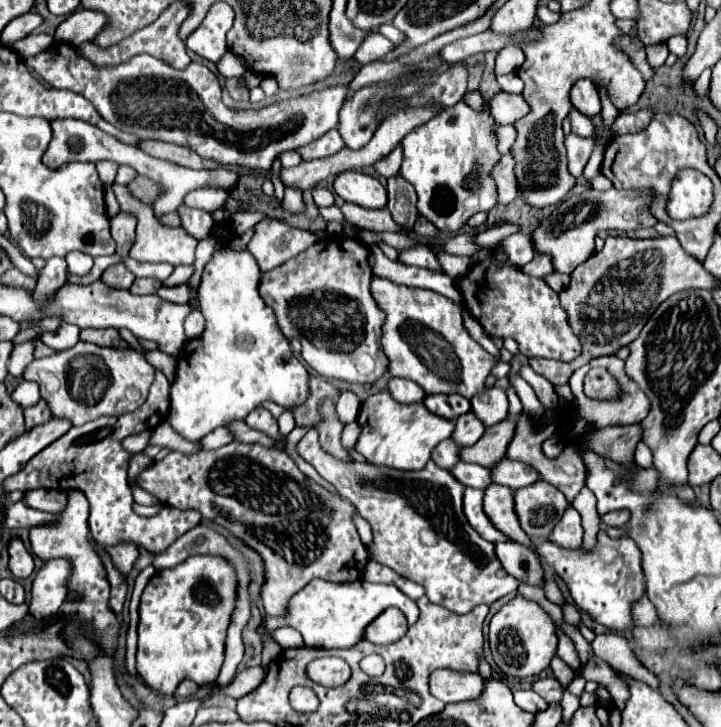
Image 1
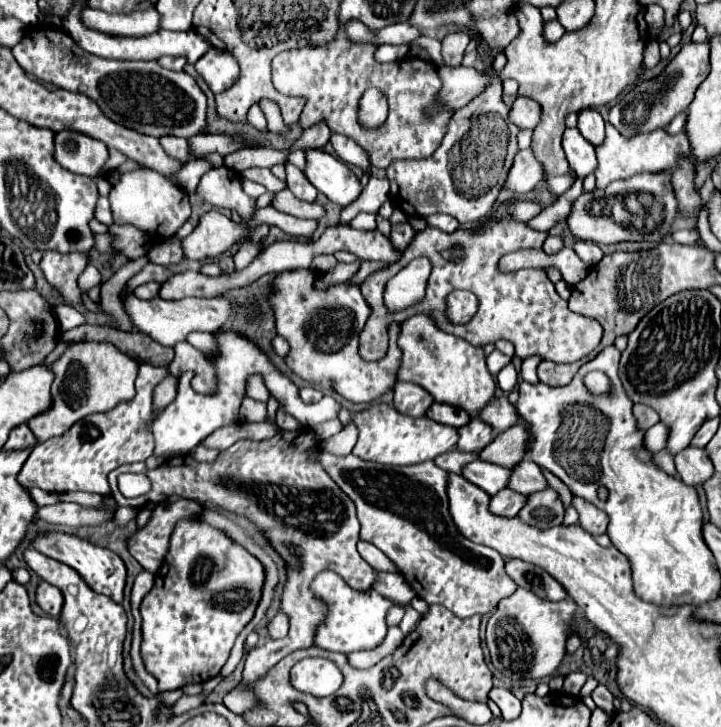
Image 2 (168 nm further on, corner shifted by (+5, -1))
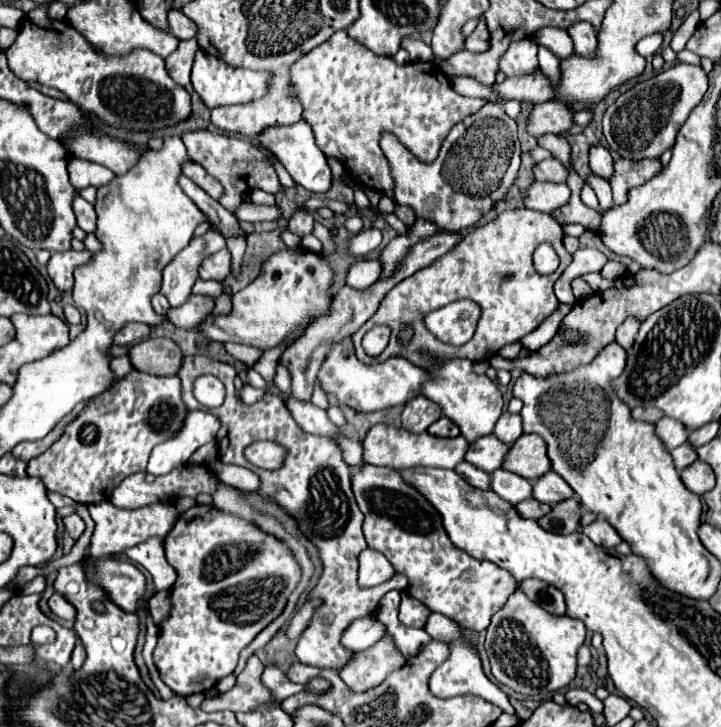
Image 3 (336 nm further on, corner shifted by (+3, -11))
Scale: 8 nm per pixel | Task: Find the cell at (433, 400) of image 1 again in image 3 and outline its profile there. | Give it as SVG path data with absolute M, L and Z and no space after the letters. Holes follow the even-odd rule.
M442 416L442 418L436 420L434 424L430 424L428 432L430 432L432 436L458 436L458 434L460 434L458 426L456 426L450 418L446 418L446 416Z

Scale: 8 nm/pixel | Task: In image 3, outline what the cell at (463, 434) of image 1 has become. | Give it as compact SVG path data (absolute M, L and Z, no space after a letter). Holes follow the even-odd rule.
M494 434L484 436L484 438L476 440L476 444L470 444L466 462L482 468L484 472L494 472L494 470L502 468L502 462L504 462L504 456L508 454L508 450L510 450L510 446L500 442Z

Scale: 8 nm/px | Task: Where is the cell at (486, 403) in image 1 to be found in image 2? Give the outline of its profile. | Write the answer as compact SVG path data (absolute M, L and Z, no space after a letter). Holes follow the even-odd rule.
M494 396L480 412L478 412L478 418L482 422L486 422L488 426L492 426L492 430L496 434L504 432L506 428L514 426L518 422L518 414L516 414L516 408L508 402L506 396Z

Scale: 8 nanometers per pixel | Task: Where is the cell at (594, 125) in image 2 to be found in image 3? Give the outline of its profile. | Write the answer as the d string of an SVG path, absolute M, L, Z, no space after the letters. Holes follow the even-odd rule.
M592 146L590 148L590 168L596 176L610 180L610 176L614 174L612 162L614 160L612 160L612 156L606 148L602 148L602 146Z

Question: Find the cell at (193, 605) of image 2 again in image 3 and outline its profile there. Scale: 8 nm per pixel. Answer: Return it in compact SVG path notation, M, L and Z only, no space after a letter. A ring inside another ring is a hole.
M196 504L182 512L164 540L166 560L176 570L178 580L172 586L170 618L162 624L158 646L154 650L156 666L162 680L180 696L206 692L224 676L234 672L240 652L272 622L276 620L288 596L300 582L300 564L294 560L292 550L276 536L262 532L256 524L238 518L230 512L218 510L214 504Z

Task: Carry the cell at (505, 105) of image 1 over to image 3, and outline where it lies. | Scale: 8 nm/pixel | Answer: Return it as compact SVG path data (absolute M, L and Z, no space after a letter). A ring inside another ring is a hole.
M542 102L532 108L528 132L532 136L542 134L566 134L574 124L574 112L564 102Z

